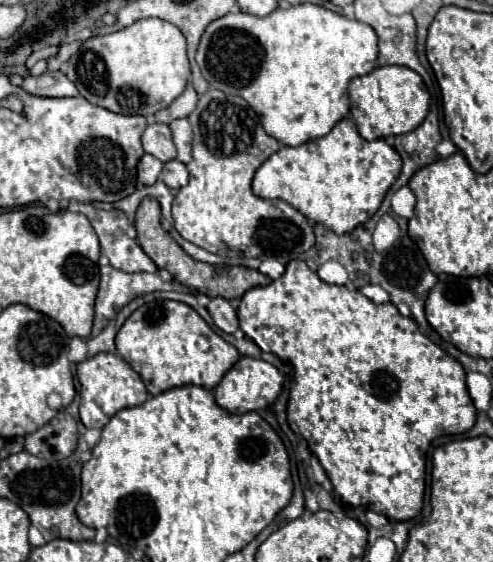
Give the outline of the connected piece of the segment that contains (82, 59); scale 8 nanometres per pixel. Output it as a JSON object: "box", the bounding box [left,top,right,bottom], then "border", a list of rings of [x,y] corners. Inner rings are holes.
{"box":[66,19,190,115],"border":[[[140,19],[118,33],[84,41],[80,51],[70,57],[66,65],[66,75],[78,87],[80,95],[92,105],[122,115],[154,115],[156,111],[166,109],[176,97],[180,97],[188,83],[190,61],[186,55],[186,39],[182,31],[172,23],[166,23],[162,19]]]}

